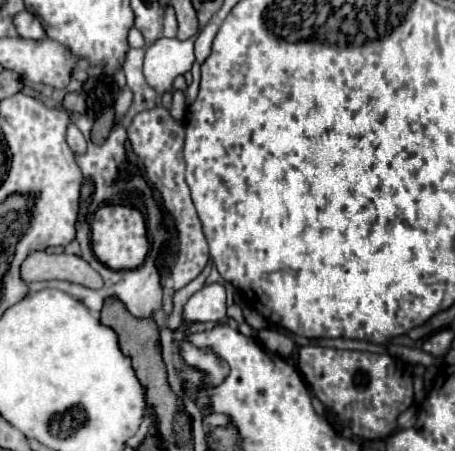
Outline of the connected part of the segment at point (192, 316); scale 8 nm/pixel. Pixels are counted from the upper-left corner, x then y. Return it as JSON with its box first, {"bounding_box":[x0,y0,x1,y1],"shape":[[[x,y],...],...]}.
{"bounding_box":[183,284,225,322],"shape":[[[207,284],[199,292],[195,292],[183,310],[185,322],[217,322],[225,320],[225,286],[223,284]]]}

